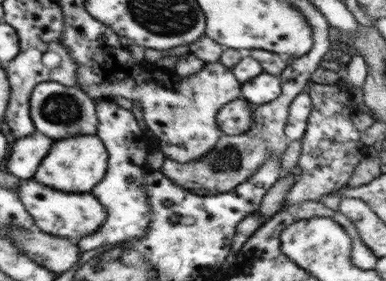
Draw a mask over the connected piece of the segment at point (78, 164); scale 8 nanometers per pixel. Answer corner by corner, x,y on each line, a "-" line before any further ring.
80,134
52,142
50,152
40,162
33,177
36,182
65,193
90,193
105,175
109,154
97,134

